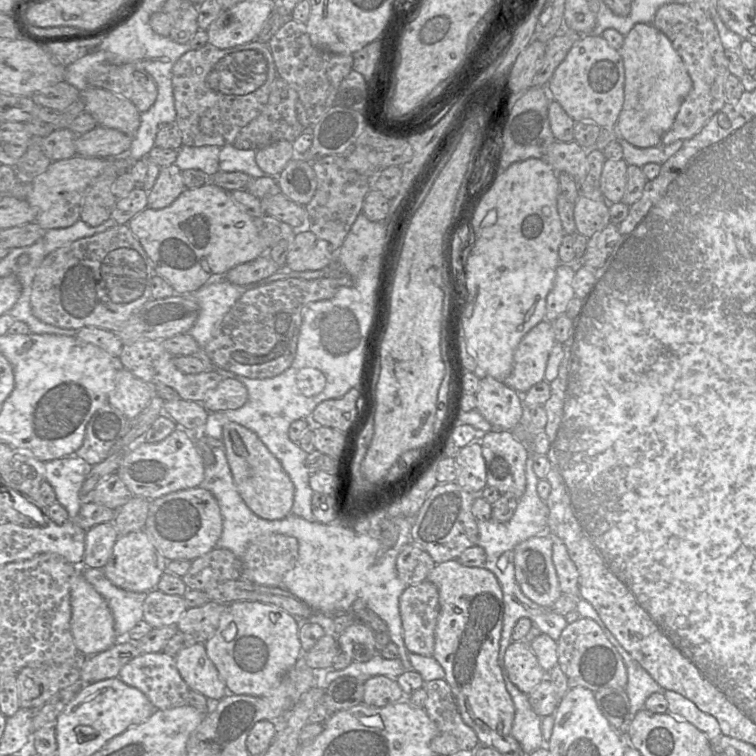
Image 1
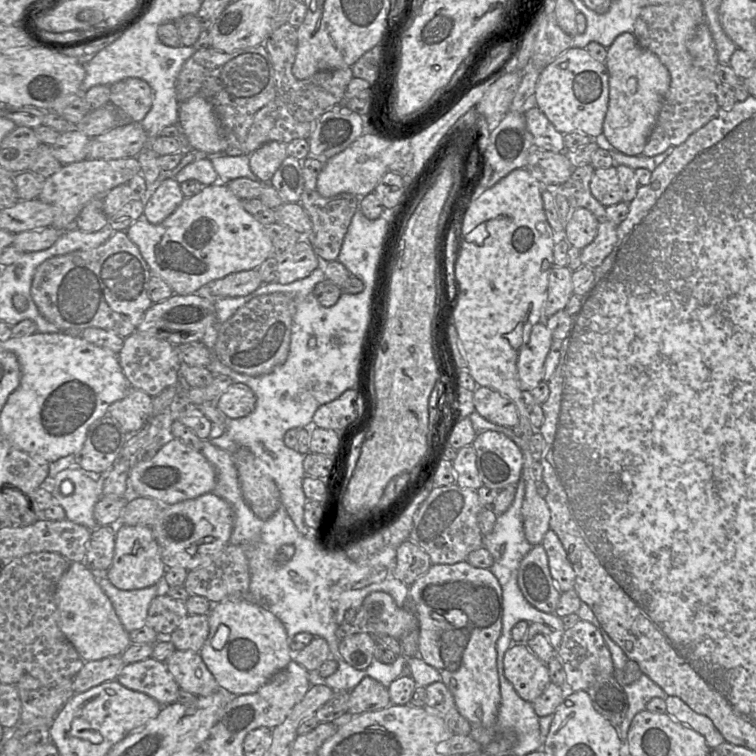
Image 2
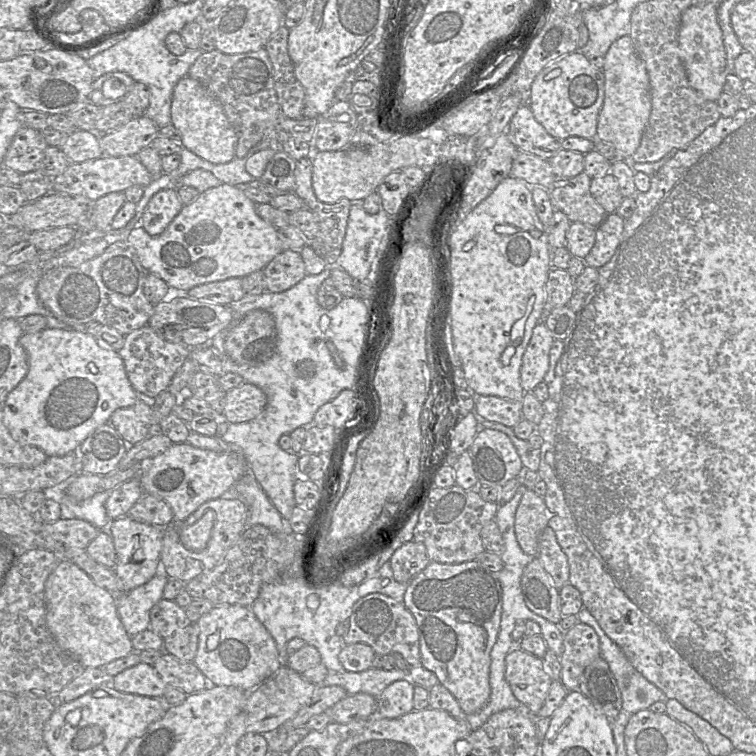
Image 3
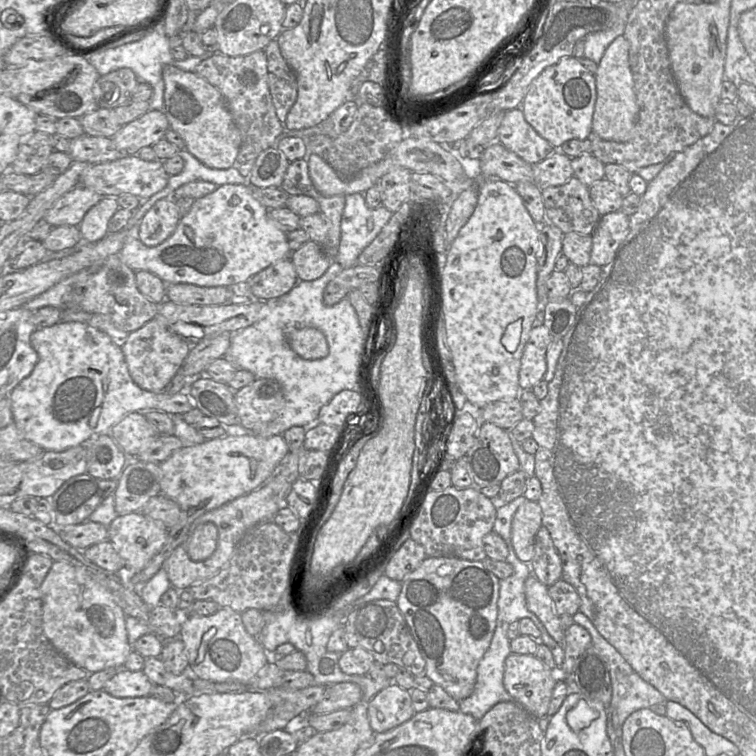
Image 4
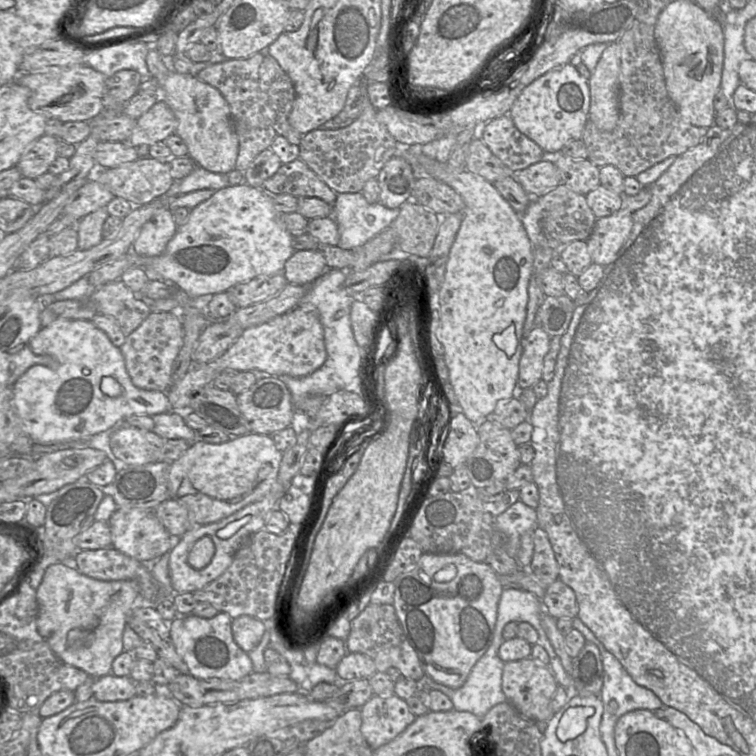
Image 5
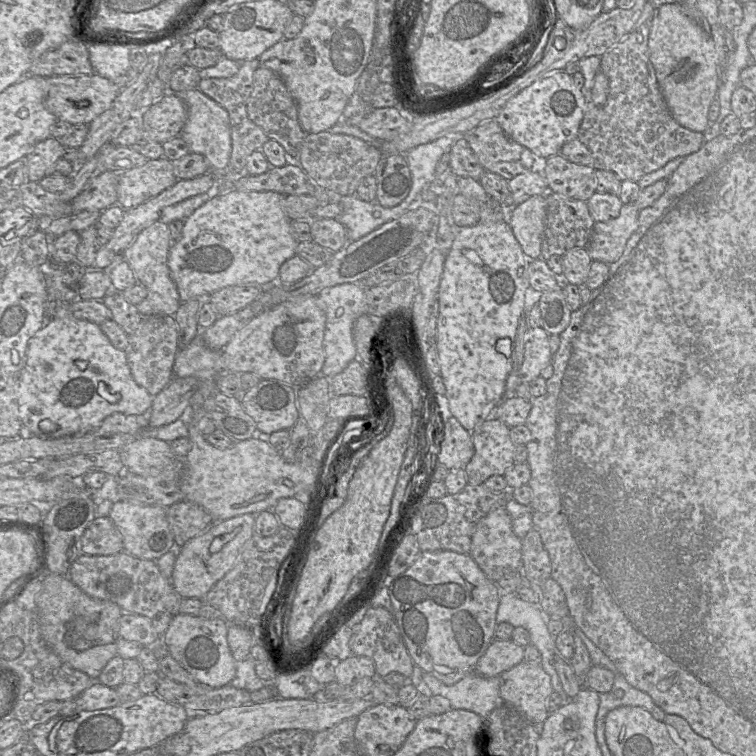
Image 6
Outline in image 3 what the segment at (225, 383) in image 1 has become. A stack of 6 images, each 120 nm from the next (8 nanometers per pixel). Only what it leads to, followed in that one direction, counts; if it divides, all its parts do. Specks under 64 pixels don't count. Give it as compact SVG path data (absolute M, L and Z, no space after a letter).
M245 382L225 393L223 415L229 423L243 423L260 416L267 396L258 386Z

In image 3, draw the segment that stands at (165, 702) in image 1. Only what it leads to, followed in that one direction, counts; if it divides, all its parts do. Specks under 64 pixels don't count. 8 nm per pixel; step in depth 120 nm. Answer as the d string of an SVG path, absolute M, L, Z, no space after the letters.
M142 662L114 676L112 685L119 692L153 698L162 697L167 686L152 665Z

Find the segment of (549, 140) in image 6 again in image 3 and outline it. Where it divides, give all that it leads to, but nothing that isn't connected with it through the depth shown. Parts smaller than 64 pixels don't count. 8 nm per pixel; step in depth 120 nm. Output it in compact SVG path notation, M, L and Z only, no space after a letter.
M572 52L545 66L535 77L529 91L529 108L534 118L557 140L571 136L593 139L604 101L605 77L587 57Z

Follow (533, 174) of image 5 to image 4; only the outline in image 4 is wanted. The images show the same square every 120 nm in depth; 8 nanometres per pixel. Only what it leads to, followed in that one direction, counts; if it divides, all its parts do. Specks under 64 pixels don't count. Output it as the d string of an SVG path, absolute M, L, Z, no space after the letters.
M555 150L550 156L532 165L534 184L539 189L551 186L561 186L573 177L571 158L560 150Z

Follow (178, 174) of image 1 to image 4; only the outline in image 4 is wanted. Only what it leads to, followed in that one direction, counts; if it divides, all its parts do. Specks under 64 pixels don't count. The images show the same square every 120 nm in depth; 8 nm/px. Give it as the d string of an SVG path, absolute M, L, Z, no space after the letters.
M173 197L157 201L140 222L138 238L148 247L155 247L167 240L180 221L180 213Z

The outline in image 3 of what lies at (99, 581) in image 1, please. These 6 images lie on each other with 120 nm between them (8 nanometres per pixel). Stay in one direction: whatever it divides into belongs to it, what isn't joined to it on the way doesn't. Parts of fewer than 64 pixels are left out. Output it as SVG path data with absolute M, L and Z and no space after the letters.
M161 566L160 572L145 584L126 593L113 593L118 616L131 638L150 628L150 610L163 598L167 580Z

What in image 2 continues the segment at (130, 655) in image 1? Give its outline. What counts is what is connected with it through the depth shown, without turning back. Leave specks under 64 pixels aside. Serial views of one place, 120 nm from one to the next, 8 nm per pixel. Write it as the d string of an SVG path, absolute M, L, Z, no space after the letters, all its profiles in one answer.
M121 656L87 661L73 678L72 688L75 693L82 693L104 682L116 680L125 665Z

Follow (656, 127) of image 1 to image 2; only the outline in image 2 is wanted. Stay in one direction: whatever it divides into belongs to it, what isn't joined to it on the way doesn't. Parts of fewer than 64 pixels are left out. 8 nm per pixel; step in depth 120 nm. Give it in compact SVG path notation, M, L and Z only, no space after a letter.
M633 33L620 34L607 49L605 66L609 74L608 109L603 122L602 142L607 141L613 148L628 156L638 156L656 124L665 94L670 86L670 74L660 59L651 51L642 48Z

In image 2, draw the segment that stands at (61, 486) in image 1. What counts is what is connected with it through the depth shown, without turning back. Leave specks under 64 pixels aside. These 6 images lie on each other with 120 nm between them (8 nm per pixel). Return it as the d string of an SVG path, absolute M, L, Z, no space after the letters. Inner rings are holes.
M69 468L58 472L54 477L53 497L58 499L57 504L63 507L66 519L83 525L89 530L95 530L99 525L94 518L94 507L103 496L102 476L91 479L88 472L82 468ZM70 480L74 491L64 496L60 491L60 484Z

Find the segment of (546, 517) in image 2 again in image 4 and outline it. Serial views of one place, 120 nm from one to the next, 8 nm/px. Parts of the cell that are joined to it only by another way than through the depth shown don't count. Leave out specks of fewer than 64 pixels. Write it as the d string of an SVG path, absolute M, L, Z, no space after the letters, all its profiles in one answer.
M526 500L516 510L511 527L511 539L519 560L531 563L535 556L535 542L542 526L542 510L538 502Z

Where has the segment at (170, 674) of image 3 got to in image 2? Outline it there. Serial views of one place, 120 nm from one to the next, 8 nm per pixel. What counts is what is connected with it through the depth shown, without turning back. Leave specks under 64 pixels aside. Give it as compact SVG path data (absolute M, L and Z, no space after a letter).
M176 650L165 664L182 690L205 697L220 689L199 652Z

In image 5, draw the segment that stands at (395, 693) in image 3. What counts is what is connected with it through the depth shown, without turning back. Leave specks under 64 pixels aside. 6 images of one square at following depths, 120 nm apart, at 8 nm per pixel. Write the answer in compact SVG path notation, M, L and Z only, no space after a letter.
M395 694L387 698L373 695L360 710L362 718L360 731L373 751L400 735L416 718L410 712L407 702Z

